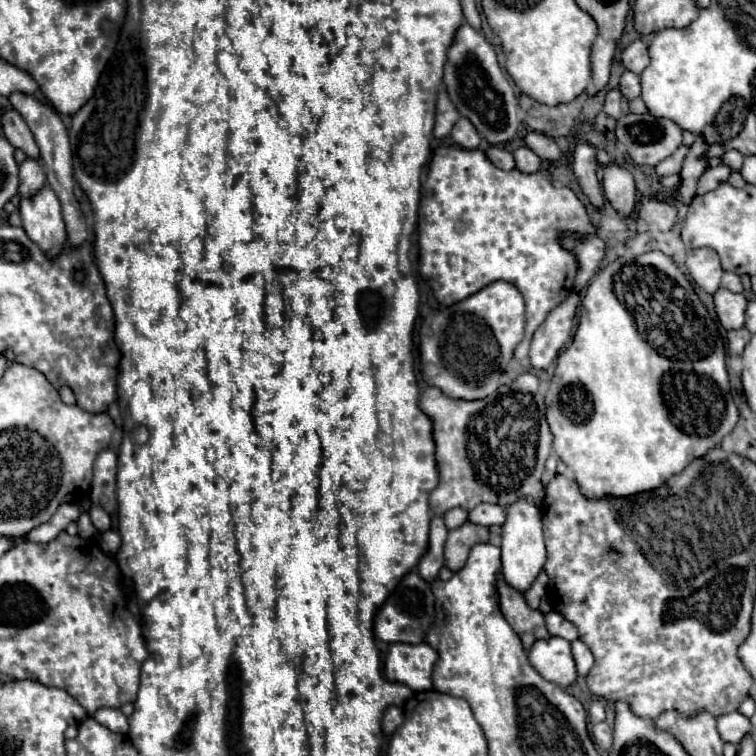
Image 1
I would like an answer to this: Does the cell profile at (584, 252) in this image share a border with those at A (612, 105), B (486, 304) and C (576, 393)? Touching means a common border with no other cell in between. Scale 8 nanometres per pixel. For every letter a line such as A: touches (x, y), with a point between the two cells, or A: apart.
A: apart
B: apart
C: touches (592, 278)

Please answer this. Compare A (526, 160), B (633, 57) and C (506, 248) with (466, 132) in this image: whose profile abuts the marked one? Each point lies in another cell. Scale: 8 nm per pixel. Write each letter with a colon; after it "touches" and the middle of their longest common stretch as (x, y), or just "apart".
A: apart
B: apart
C: touches (467, 148)

